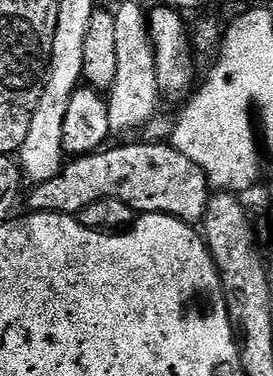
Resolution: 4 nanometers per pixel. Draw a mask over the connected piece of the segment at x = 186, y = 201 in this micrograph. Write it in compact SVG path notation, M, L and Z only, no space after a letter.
M148 142L129 143L126 147L110 146L108 149L94 151L91 155L83 155L66 162L61 172L51 177L51 181L43 181L32 188L28 210L47 215L76 216L78 211L87 209L91 201L99 201L103 197L115 197L119 201L127 201L127 205L131 205L133 212L141 215L170 215L181 219L184 223L200 224L209 208L211 194L203 169L199 169L199 165L191 161L191 157L183 157L183 153L176 151L168 142Z

